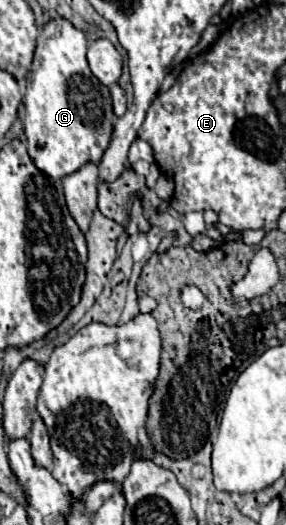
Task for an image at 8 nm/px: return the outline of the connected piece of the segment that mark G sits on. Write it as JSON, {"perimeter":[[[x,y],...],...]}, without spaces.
{"perimeter":[[[55,17],[37,35],[35,57],[25,77],[23,129],[33,163],[49,177],[61,179],[75,173],[87,161],[99,163],[113,129],[111,93],[91,73],[87,63],[87,39],[65,17]]]}

